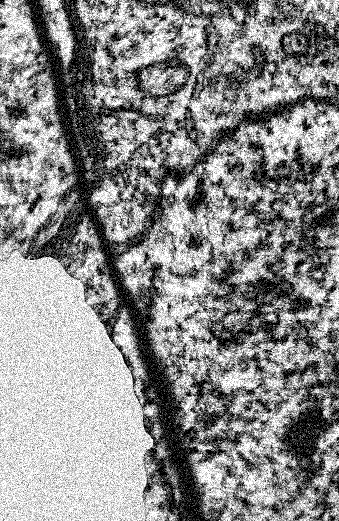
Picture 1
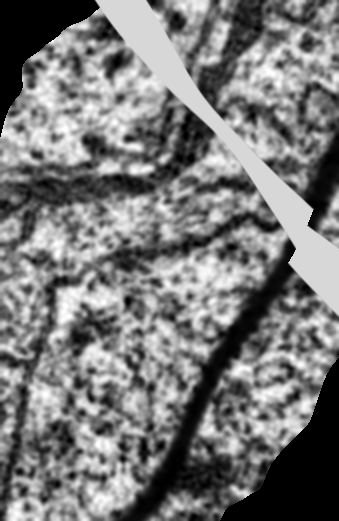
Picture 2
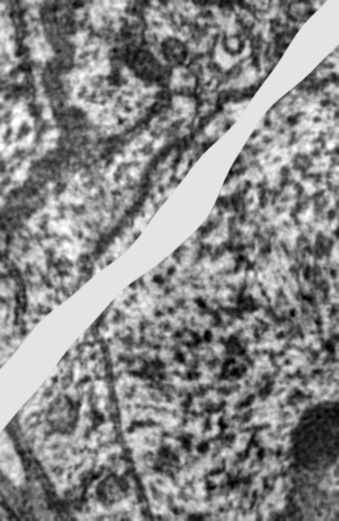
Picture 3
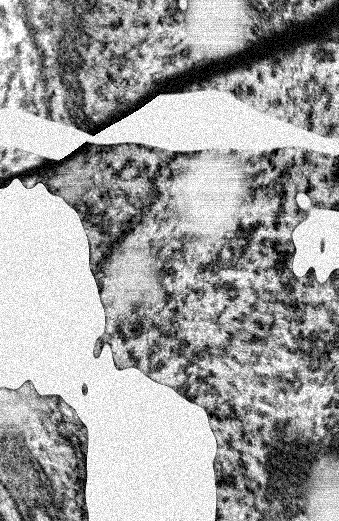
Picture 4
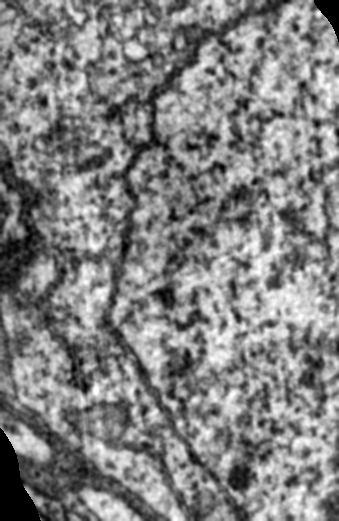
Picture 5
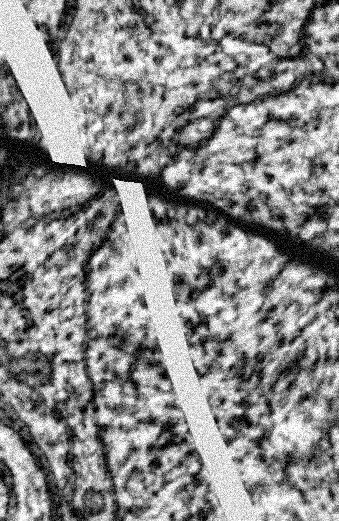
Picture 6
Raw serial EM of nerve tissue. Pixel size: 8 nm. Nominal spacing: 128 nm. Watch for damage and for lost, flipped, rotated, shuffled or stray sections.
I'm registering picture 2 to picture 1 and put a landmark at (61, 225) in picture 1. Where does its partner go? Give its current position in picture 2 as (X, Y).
(72, 188)

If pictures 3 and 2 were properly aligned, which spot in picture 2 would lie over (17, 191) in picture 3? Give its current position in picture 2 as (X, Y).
(96, 173)

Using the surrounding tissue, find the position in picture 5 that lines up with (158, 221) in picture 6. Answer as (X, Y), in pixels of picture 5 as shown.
(143, 268)

